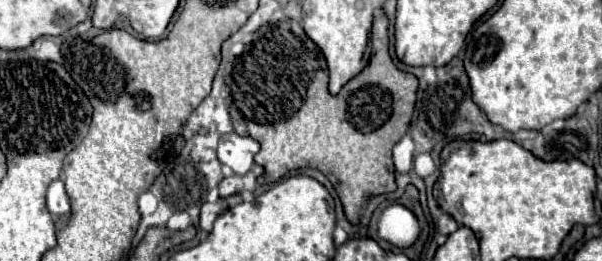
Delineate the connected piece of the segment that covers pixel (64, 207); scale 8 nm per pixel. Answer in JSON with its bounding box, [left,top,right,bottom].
[47,181,71,217]

